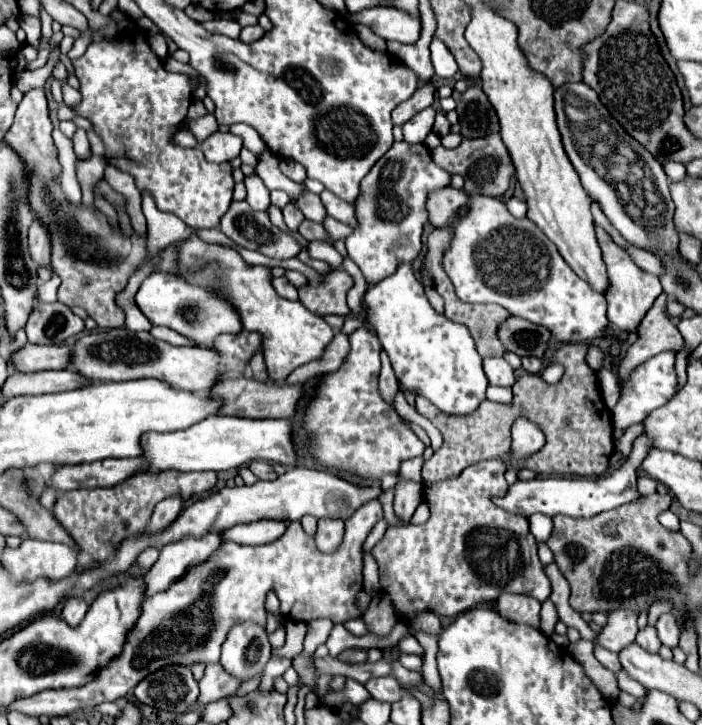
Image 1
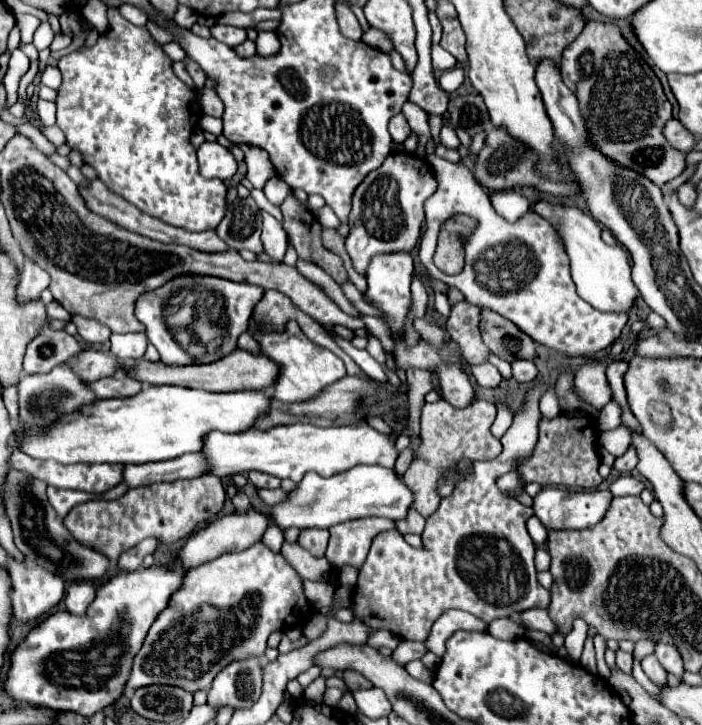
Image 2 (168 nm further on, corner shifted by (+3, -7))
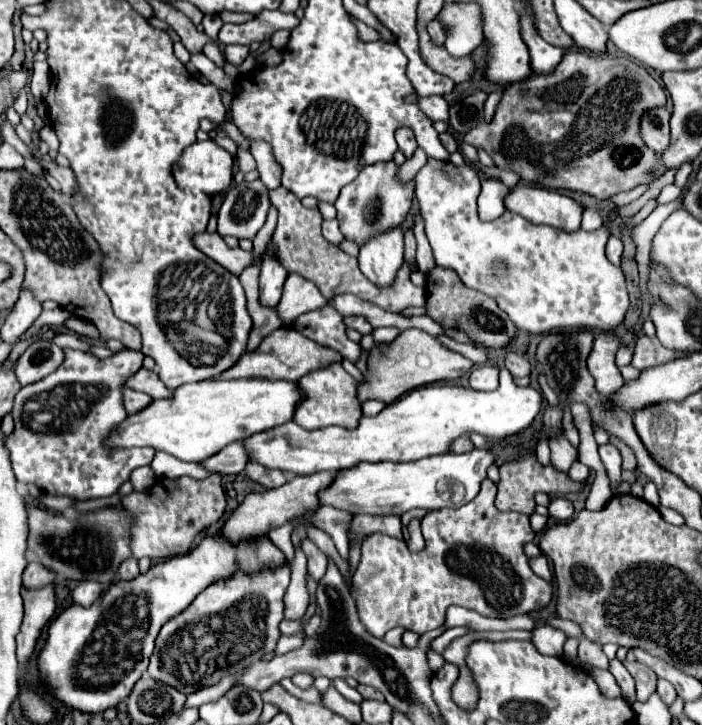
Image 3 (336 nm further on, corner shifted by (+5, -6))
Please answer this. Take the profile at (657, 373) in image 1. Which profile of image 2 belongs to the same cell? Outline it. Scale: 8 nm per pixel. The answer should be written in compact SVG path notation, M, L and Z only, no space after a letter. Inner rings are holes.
M620 425L612 431L604 431L600 435L600 445L614 457L620 457L628 447L630 447L630 437L628 437L628 427Z

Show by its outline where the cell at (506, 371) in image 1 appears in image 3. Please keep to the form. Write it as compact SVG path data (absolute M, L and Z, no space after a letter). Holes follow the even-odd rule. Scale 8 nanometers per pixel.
M480 366L470 374L470 386L474 390L496 390L498 388L498 368Z

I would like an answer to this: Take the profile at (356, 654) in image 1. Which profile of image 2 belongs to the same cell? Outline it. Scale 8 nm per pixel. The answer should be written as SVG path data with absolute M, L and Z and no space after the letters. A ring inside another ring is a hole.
M344 671L344 683L348 689L358 691L358 689L370 689L372 683L366 677L360 677L360 673L352 673L352 671Z

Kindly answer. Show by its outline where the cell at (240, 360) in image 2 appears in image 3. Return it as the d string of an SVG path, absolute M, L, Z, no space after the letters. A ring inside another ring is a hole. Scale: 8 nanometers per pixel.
M280 328L280 330L272 332L268 338L264 338L262 344L254 352L244 352L240 356L238 364L234 364L234 368L228 368L228 372L218 374L216 378L222 378L222 380L268 378L268 380L290 380L290 382L296 382L298 378L302 378L310 370L316 370L320 366L326 366L326 364L332 364L332 362L340 362L340 360L342 360L342 356L338 352L334 352L332 348L314 344L312 340L308 340L306 336L296 332L294 328Z

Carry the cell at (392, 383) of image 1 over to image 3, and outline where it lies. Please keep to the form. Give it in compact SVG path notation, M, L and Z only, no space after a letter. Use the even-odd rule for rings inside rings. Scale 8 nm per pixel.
M330 304L298 316L296 330L300 330L306 338L310 338L322 346L328 346L328 348L334 348L336 352L342 352L342 356L354 364L362 356L360 344L348 340L344 318Z

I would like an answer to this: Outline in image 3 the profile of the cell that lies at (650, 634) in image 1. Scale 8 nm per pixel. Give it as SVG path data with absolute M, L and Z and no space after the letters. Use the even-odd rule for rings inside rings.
M658 678L658 688L656 688L656 692L658 692L658 696L662 698L662 702L664 702L666 706L670 706L672 700L676 698L674 686L672 686L668 680L664 680L664 678Z

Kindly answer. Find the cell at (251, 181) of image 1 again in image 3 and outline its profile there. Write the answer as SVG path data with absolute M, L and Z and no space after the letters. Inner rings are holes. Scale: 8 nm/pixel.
M270 248L262 258L262 272L260 272L260 294L262 294L260 300L264 306L276 306L280 302L286 274L288 274L286 268L282 268L280 260Z

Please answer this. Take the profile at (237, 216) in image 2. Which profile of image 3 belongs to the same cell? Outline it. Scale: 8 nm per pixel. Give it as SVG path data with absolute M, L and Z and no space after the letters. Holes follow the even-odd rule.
M262 180L232 186L218 214L218 234L252 240L266 222L268 206L268 188Z

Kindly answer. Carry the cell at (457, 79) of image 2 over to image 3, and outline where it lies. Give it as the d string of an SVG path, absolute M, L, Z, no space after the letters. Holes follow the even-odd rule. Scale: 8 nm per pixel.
M444 4L440 18L446 32L444 48L452 58L468 56L482 44L482 20L478 4Z

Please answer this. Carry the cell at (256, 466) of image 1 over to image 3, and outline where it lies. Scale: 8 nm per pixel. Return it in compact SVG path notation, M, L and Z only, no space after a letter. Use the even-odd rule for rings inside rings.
M256 462L246 464L246 474L248 474L248 478L252 478L258 484L262 484L264 488L278 488L278 486L286 484L284 472L268 470L268 468L264 468L264 466L256 464Z

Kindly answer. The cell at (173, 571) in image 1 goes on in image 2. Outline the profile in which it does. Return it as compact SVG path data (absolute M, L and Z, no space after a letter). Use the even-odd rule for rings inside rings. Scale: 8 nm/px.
M246 509L242 513L230 513L230 515L224 515L216 521L212 521L208 527L200 529L198 533L194 533L186 545L178 551L178 561L188 569L194 569L196 565L202 565L204 561L212 561L224 553L230 553L230 551L244 551L248 547L252 547L254 543L262 541L262 535L264 531L268 529L270 525L270 519L268 515L264 515L262 511L258 509Z

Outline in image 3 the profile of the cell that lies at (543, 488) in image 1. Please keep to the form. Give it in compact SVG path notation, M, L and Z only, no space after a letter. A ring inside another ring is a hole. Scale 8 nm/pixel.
M552 498L548 504L548 514L558 522L566 522L574 516L574 506L568 498Z

